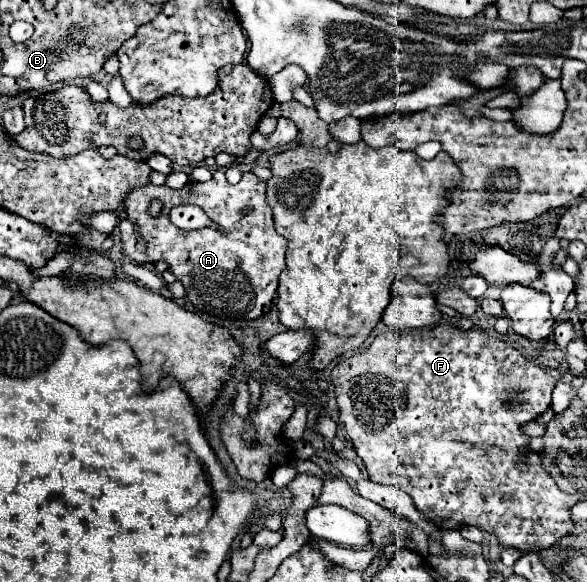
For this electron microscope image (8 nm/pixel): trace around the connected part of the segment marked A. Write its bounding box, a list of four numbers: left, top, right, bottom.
[118,168,286,320]

